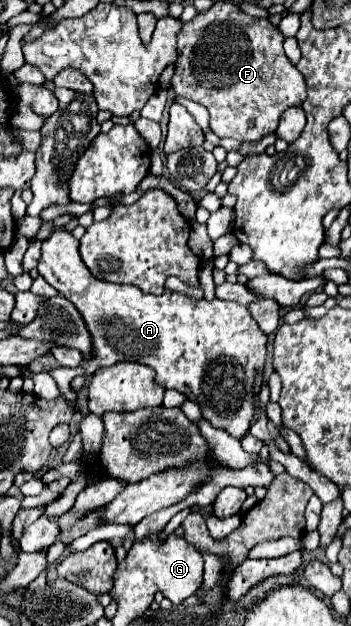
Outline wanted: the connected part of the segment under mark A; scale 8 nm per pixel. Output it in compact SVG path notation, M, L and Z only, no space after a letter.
M57 228L41 248L39 274L69 298L89 322L93 332L93 360L77 368L77 374L93 374L97 368L123 360L141 362L157 372L157 384L183 392L197 402L205 420L243 438L255 416L251 396L255 370L265 364L267 336L259 330L251 312L227 300L191 300L185 294L165 290L161 296L143 294L137 286L97 280L79 256L79 240Z

